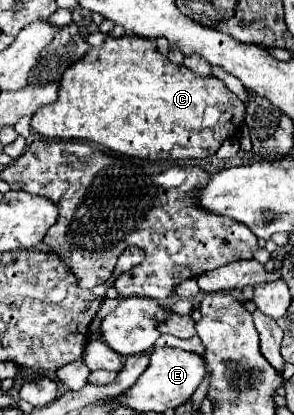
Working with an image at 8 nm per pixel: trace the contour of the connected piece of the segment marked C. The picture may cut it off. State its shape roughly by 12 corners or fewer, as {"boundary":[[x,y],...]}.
{"boundary":[[108,35],[32,117],[48,139],[204,159],[242,127],[214,75]]}

